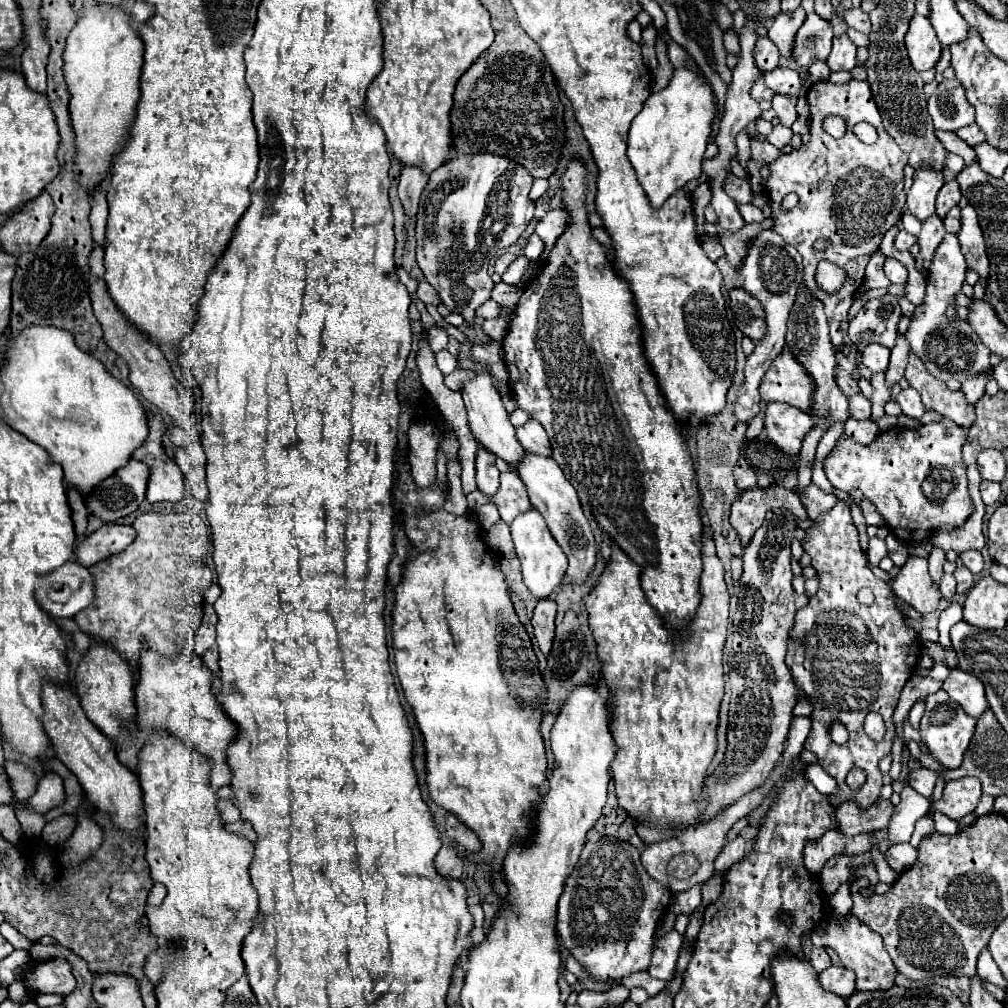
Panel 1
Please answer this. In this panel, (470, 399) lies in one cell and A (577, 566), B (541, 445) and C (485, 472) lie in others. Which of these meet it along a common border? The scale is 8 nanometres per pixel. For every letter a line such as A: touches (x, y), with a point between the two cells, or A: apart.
A: touches (519, 460)
B: touches (518, 441)
C: touches (488, 449)

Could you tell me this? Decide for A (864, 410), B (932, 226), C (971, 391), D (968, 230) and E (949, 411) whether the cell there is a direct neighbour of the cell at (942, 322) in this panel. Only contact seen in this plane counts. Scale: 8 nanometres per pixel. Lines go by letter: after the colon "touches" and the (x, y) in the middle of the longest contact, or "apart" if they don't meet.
A: apart
B: touches (934, 253)
C: touches (973, 375)
D: touches (961, 250)
E: touches (927, 368)

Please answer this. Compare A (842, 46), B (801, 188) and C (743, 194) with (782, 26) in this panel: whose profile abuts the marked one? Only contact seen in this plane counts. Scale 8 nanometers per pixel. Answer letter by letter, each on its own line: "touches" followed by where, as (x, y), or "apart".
A: apart
B: apart
C: apart

